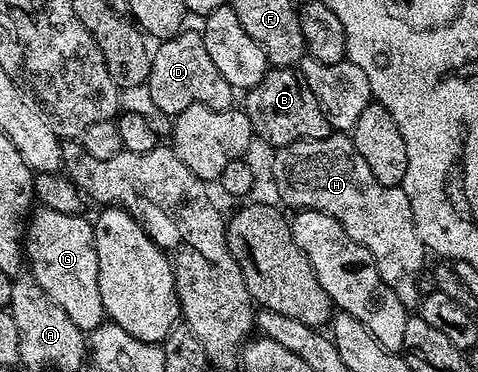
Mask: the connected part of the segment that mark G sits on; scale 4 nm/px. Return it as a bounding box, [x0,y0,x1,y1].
[23,206,106,334]

